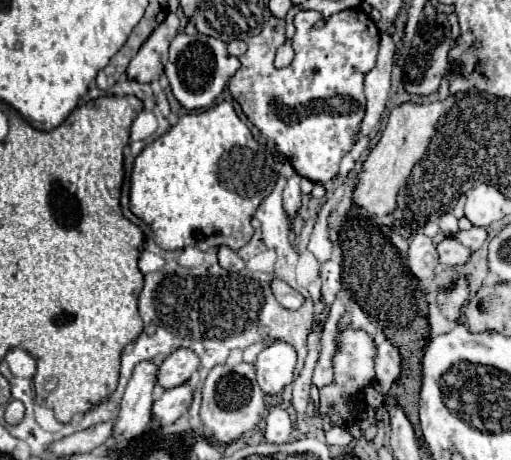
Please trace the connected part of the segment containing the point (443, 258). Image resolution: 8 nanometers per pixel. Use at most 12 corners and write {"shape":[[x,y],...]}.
{"shape":[[454,238],[438,244],[440,262],[446,266],[464,266],[472,250]]}

